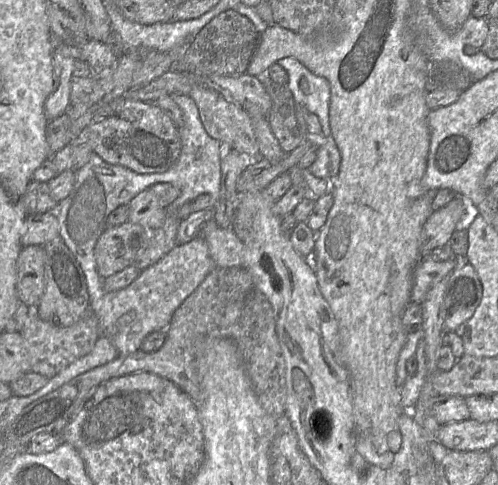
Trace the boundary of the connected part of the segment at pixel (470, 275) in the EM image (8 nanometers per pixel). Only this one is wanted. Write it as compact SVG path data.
M459 260L458 266L448 276L444 293L444 332L456 332L475 313L482 299L482 283L474 267L466 261Z

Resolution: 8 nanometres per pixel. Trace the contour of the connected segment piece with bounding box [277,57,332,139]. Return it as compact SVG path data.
M285 57L277 61L288 73L287 87L296 103L316 114L320 120L323 135L332 139L330 125L331 87L329 81L316 75L299 59Z

